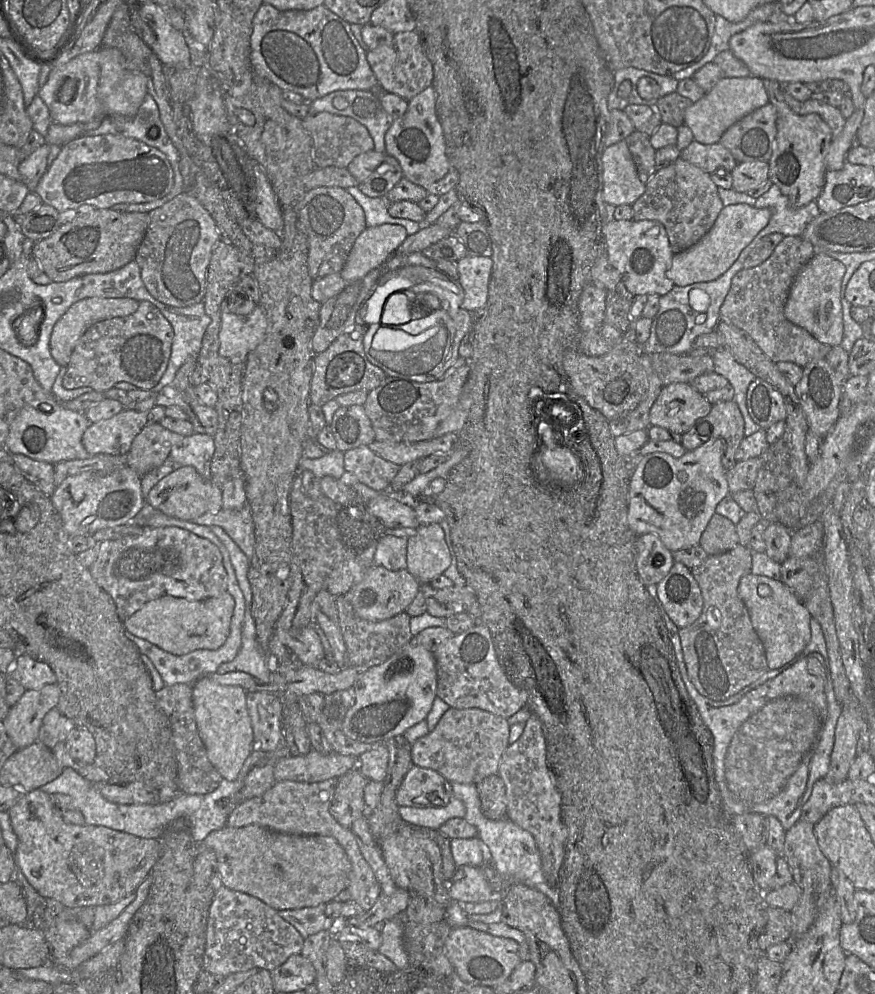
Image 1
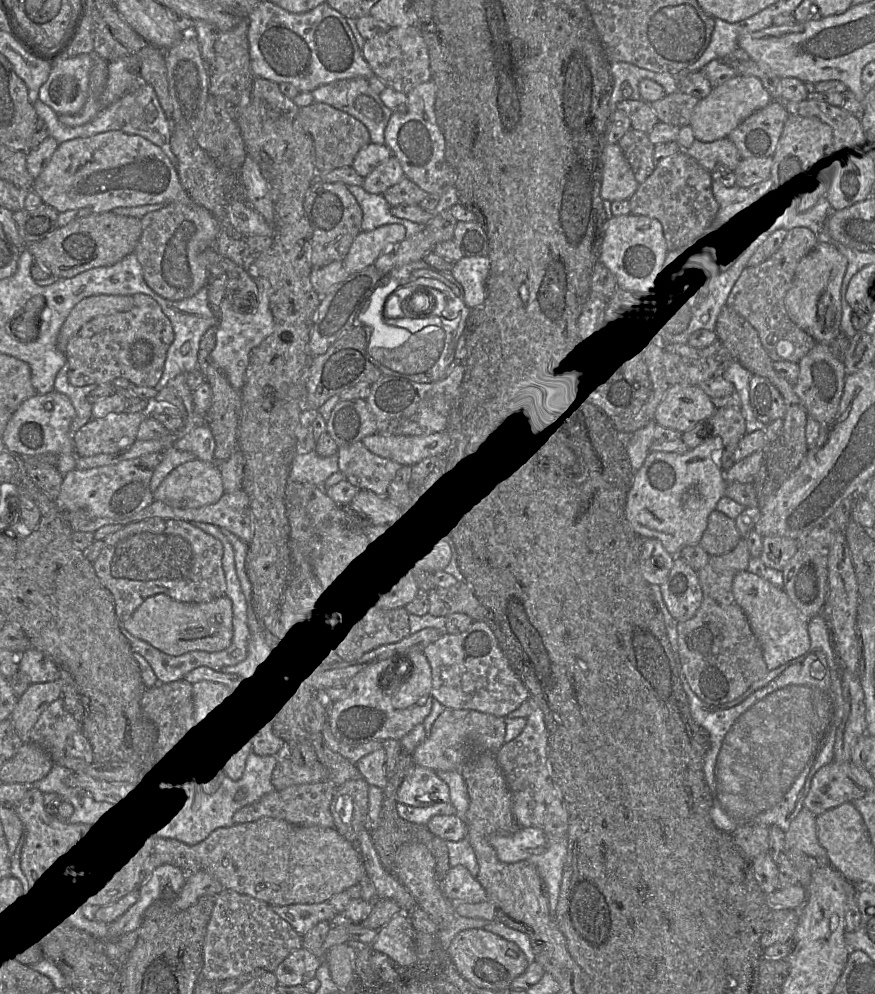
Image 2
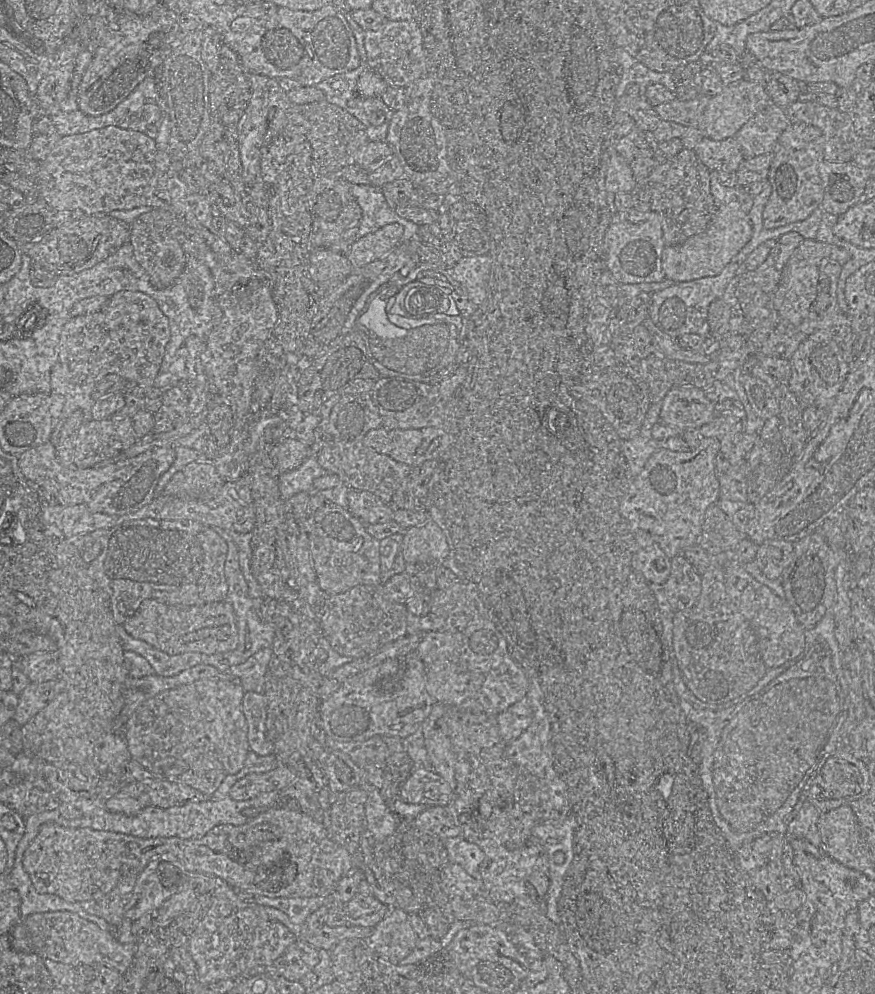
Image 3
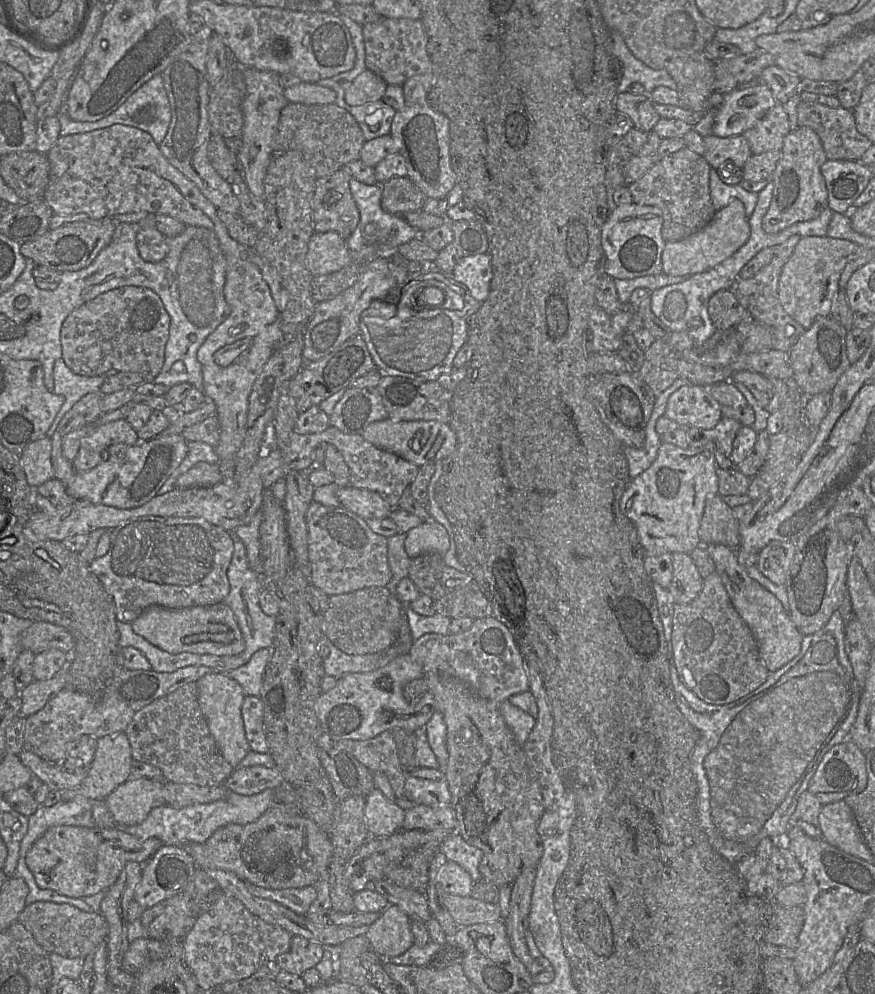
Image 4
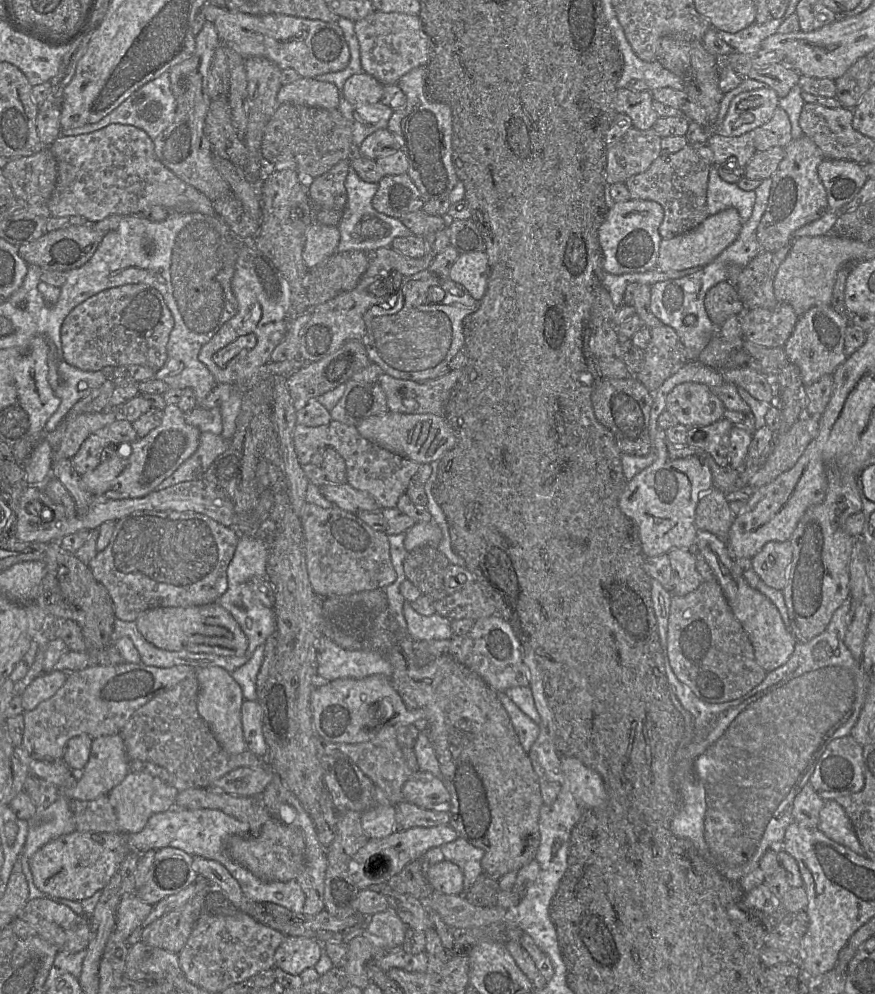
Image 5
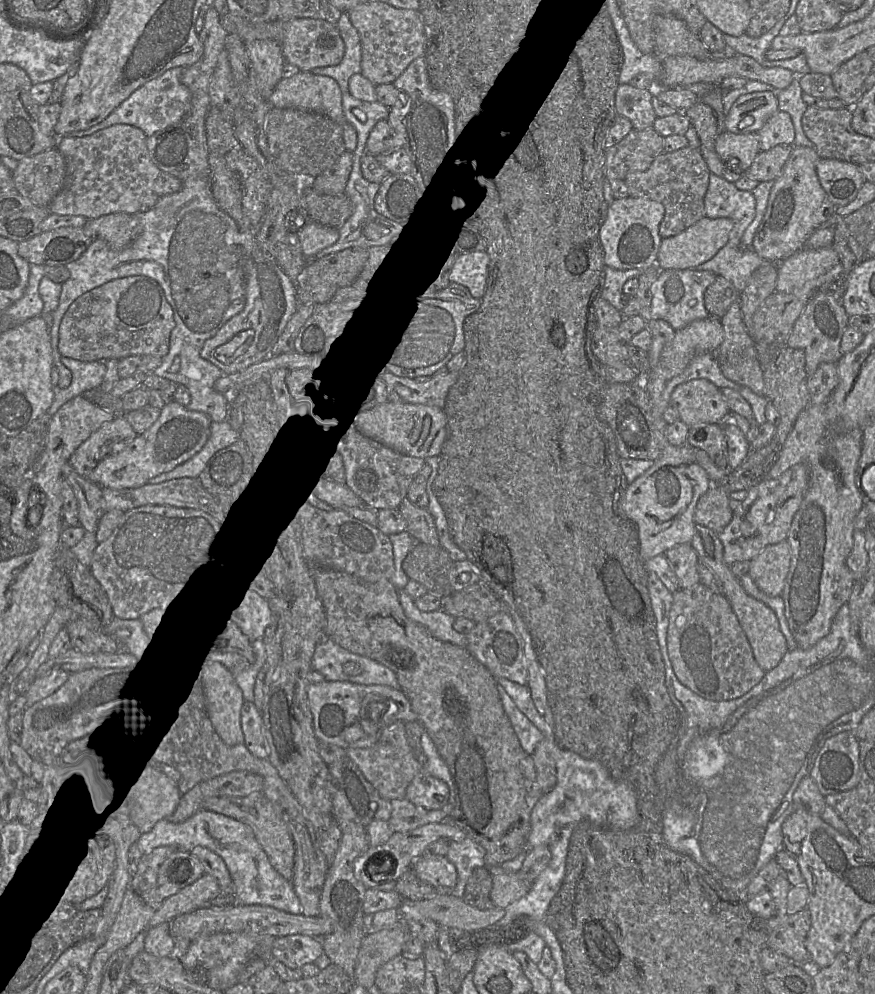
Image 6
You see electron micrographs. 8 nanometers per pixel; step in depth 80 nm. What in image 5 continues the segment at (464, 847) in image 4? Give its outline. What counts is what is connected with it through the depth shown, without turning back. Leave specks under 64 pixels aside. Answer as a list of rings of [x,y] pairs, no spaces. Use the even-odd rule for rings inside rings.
[[[461,837],[441,845],[440,848],[444,859],[456,864],[461,869],[464,877],[462,895],[465,896],[477,877],[483,873],[481,860],[484,850],[471,845]]]

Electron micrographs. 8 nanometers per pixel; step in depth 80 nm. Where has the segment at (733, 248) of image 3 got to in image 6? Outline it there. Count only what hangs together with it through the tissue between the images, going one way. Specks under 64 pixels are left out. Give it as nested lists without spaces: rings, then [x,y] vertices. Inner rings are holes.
[[[705,216],[678,235],[662,238],[656,266],[660,270],[670,270],[688,269],[703,264],[726,245],[732,228],[733,221],[730,218],[708,218]]]

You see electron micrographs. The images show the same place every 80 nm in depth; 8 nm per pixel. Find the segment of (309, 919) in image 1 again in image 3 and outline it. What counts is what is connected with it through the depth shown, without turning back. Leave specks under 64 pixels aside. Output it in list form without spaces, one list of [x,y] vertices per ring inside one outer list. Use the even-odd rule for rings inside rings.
[[[258,895],[255,896],[255,901],[284,912],[294,924],[305,924],[310,914],[327,904],[327,897],[271,898]]]

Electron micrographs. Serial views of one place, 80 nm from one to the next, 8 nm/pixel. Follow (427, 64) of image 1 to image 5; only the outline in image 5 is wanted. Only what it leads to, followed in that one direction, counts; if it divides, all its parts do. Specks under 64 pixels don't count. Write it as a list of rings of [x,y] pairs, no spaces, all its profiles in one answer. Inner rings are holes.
[[[375,10],[367,17],[354,22],[354,28],[360,45],[362,72],[373,76],[382,85],[397,85],[399,79],[412,69],[426,66],[429,58],[429,39],[418,15]]]

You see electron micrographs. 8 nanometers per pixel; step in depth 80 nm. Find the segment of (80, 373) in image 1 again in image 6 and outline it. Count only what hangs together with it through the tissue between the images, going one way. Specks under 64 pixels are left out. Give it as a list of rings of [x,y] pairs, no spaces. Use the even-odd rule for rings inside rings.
[[[137,275],[111,280],[78,297],[64,314],[59,328],[58,350],[62,357],[82,362],[121,360],[129,356],[151,355],[164,358],[169,351],[170,334],[175,327],[173,310],[159,283]]]

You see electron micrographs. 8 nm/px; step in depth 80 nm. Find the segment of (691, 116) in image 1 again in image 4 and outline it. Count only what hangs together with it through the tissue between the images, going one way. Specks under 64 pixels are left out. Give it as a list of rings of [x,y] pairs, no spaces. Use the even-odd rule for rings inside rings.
[[[762,81],[724,95],[712,134],[718,137],[743,135],[777,104],[771,89]]]

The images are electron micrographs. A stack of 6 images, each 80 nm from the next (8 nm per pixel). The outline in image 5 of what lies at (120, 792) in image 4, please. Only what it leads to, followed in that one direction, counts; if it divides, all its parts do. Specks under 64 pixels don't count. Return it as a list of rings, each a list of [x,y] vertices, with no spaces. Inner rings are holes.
[[[129,771],[124,780],[108,794],[109,802],[116,813],[120,833],[140,832],[153,814],[174,808],[178,792],[175,787],[158,777],[148,773]]]

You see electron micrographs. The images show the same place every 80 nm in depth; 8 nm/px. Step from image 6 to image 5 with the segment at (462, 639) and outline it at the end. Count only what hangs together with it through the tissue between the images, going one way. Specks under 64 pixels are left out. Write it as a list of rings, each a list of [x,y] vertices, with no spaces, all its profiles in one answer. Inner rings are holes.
[[[409,601],[403,604],[403,613],[407,622],[407,632],[414,641],[444,640],[454,636],[451,620],[434,613],[424,616],[416,612]]]

